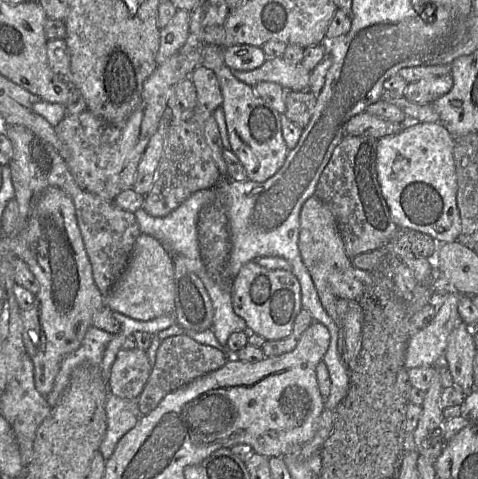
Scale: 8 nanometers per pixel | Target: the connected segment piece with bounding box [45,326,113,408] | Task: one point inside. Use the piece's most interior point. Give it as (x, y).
(91, 351)

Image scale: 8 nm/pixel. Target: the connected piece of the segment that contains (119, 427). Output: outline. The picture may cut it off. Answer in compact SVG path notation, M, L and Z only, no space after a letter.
M108 391L106 405L107 428L100 452L107 461L118 441L137 423L140 413L137 399L123 399Z

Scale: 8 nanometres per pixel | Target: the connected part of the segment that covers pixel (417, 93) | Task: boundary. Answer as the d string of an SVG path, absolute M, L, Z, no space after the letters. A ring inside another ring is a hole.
M451 74L422 79L407 84L404 98L416 104L432 104L438 98L447 94L453 87Z

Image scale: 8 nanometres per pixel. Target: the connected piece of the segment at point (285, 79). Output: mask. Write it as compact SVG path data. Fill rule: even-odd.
M283 57L267 58L262 66L254 70L231 71L237 79L251 87L265 81L293 91L306 91L310 87L311 72L302 64L287 63Z

